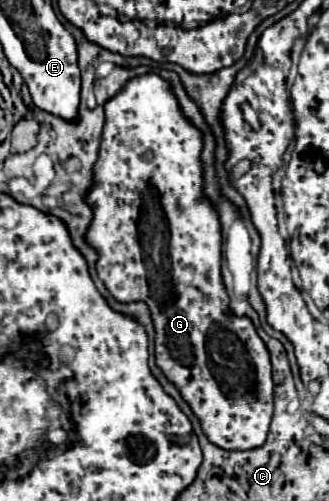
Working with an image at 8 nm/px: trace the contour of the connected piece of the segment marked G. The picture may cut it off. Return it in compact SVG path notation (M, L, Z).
M145 74L139 78L133 78L127 82L127 86L105 104L105 128L103 128L103 142L99 148L99 160L95 164L95 186L87 194L87 202L93 208L93 222L87 232L89 244L99 252L97 260L97 274L107 286L107 290L119 300L119 302L135 302L143 300L149 304L153 324L155 324L155 362L157 366L165 372L167 380L173 382L181 396L189 402L193 414L199 418L201 428L205 436L219 448L223 450L251 450L259 448L265 444L271 416L273 416L273 380L271 380L271 362L269 362L269 352L263 344L263 340L257 336L255 326L251 324L249 318L237 318L229 312L229 296L225 292L223 280L221 280L221 232L219 232L219 218L217 212L211 208L207 200L201 200L203 192L203 168L201 168L201 132L181 114L179 104L171 92L171 86L159 78L157 74Z

